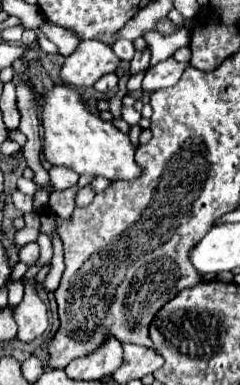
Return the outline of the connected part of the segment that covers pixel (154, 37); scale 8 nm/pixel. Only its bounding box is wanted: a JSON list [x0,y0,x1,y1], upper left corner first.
[144,28,190,66]

